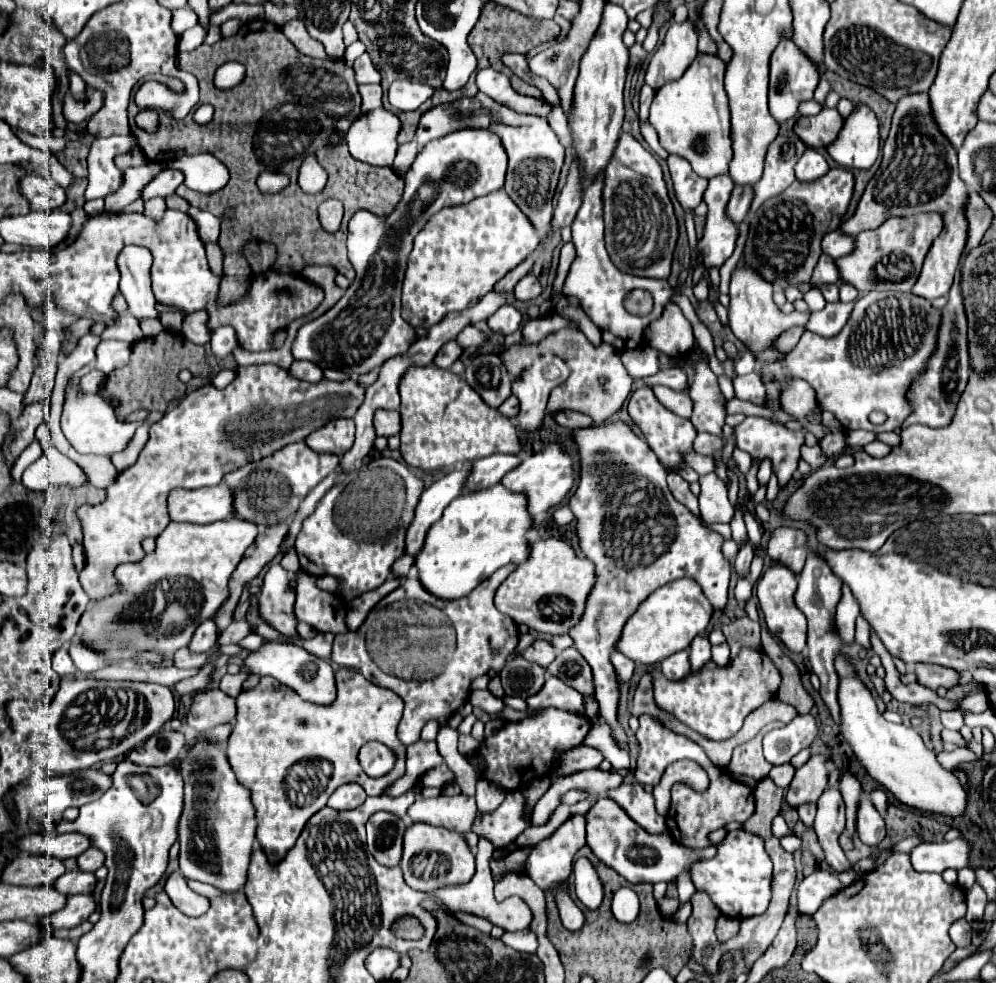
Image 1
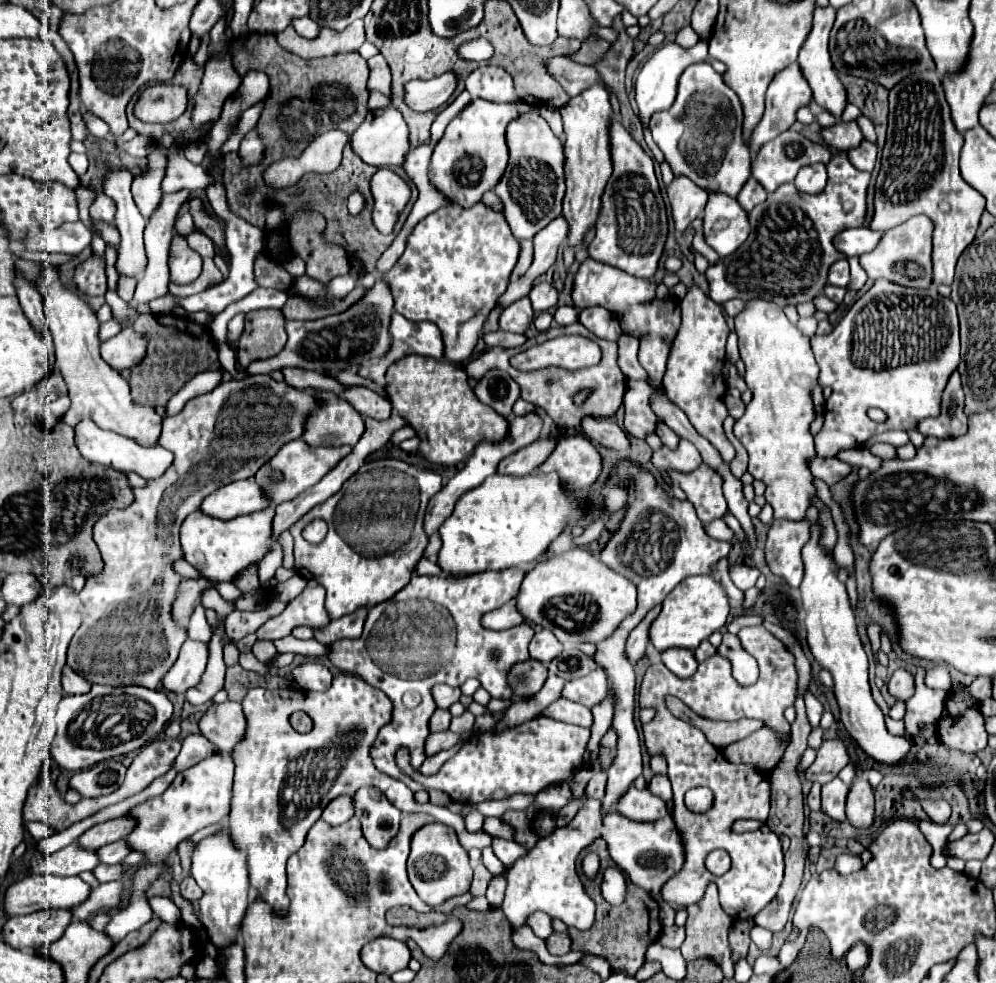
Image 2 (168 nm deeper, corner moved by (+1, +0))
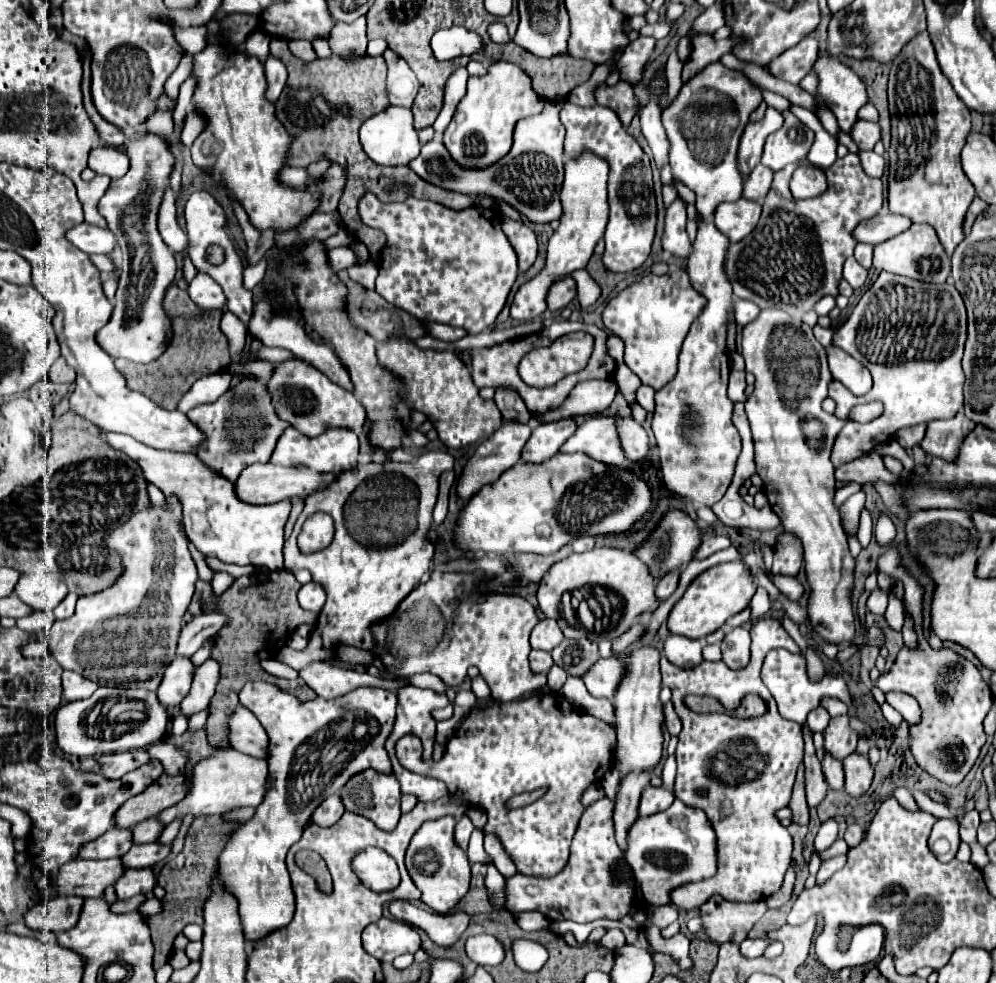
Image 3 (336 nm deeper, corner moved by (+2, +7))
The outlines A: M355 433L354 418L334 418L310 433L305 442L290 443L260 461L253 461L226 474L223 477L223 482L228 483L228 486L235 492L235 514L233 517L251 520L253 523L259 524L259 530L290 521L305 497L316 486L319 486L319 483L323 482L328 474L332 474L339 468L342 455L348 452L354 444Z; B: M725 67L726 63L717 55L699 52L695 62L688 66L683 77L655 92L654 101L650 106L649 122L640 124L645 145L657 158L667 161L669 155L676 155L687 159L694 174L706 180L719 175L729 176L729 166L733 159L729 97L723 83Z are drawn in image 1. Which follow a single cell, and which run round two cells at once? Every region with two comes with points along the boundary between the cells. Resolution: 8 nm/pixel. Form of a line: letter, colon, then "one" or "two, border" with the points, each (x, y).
A: two, border (304, 442), (317, 452), (330, 452), (340, 458)
B: two, border (649, 122), (649, 125), (657, 135), (659, 144), (669, 154)

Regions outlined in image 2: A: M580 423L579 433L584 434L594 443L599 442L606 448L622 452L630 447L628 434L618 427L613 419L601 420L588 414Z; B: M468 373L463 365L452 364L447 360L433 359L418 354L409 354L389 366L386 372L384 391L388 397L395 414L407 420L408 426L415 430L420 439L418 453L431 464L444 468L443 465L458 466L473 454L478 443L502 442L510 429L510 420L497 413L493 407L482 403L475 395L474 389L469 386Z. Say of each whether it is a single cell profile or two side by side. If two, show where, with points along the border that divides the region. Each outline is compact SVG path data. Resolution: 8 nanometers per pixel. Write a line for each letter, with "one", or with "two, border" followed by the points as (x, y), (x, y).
A: one
B: one

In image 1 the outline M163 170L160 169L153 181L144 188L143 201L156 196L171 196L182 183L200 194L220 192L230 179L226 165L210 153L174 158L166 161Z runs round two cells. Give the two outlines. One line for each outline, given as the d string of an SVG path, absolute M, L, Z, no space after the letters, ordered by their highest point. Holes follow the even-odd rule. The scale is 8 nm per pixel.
M210 153L180 156L174 158L174 160L166 161L165 167L182 171L185 176L183 184L189 187L190 190L193 189L200 194L212 194L216 191L220 192L230 179L226 165Z
M163 167L158 171L153 181L147 185L142 194L142 200L152 199L152 197L168 197L175 194L178 187L184 183L184 173L178 169Z

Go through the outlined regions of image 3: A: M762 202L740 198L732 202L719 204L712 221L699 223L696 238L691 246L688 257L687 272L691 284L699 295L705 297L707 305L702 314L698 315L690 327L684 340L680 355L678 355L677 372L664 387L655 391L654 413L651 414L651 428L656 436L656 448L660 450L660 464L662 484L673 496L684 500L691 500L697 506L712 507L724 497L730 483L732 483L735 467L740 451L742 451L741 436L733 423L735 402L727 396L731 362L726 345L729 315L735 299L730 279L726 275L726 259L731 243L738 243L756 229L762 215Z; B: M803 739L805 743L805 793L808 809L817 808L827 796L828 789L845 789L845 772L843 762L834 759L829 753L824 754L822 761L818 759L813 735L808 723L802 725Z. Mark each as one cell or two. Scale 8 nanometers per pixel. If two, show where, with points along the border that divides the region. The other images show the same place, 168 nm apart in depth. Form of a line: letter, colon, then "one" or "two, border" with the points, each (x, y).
A: two, border (712, 221), (721, 232), (731, 242)
B: two, border (821, 761), (821, 770), (829, 788)

